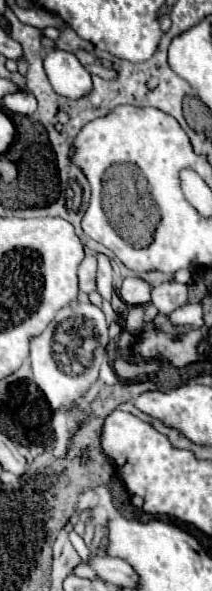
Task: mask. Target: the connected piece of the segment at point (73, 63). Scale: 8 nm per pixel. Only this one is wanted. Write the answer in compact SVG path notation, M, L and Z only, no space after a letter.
M51 48L43 58L43 66L57 94L67 98L81 98L83 94L91 92L91 74L73 52Z

